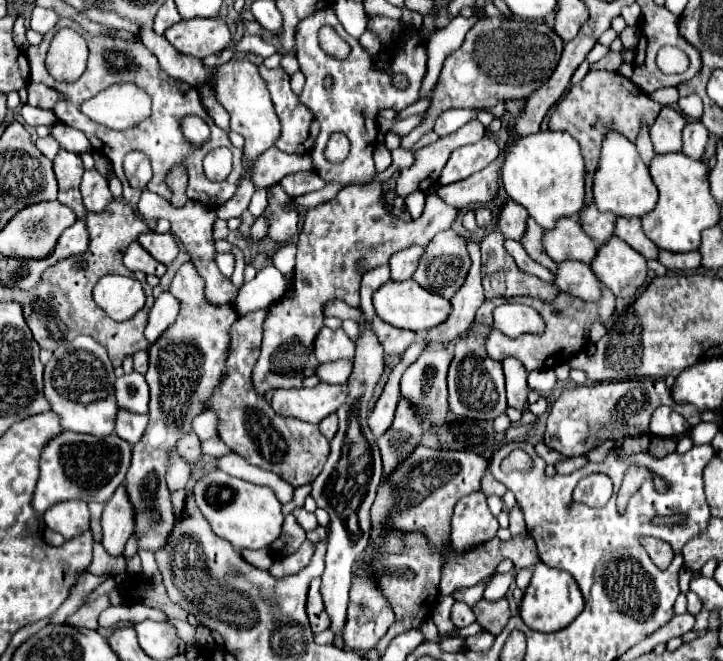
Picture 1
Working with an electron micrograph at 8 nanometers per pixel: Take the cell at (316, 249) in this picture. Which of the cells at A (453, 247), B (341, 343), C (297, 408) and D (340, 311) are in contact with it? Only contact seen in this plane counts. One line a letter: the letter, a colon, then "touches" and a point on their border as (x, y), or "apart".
A: touches (435, 235)
B: touches (314, 344)
C: touches (288, 388)
D: touches (342, 300)

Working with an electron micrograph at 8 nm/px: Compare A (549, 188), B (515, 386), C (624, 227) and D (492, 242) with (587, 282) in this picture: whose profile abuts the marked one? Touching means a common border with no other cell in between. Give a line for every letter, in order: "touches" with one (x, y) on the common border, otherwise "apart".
A: apart
B: apart
C: apart
D: touches (557, 287)

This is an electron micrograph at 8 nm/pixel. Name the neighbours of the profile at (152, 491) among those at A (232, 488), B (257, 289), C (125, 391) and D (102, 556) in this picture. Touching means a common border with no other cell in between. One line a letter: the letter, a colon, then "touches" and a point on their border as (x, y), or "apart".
A: apart
B: touches (235, 310)
C: touches (148, 393)
D: apart

